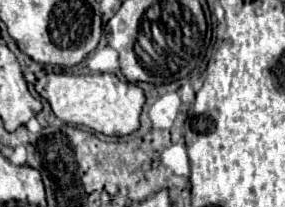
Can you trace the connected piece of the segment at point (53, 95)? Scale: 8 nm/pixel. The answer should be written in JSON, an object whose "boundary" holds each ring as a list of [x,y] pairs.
{"boundary":[[[51,73],[45,85],[45,99],[49,101],[53,113],[73,125],[85,125],[103,135],[129,135],[139,129],[139,115],[145,103],[143,89],[129,81],[119,81],[113,73],[97,75],[67,75]]]}

